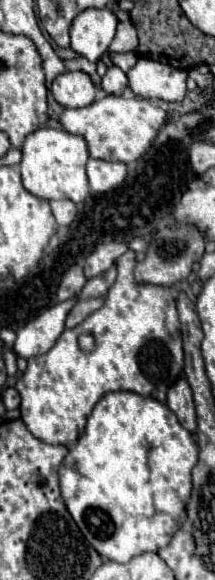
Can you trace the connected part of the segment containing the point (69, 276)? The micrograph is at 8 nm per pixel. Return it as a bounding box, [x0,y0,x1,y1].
[58,266,86,302]

